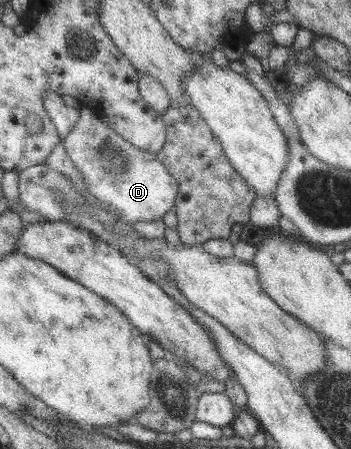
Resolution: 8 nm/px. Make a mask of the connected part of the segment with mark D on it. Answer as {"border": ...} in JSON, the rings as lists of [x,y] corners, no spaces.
{"border":[[[82,105],[78,120],[70,129],[70,132],[61,139],[68,157],[74,163],[76,170],[82,175],[86,188],[92,196],[118,210],[120,218],[124,218],[132,225],[137,222],[163,220],[167,212],[174,210],[175,200],[178,197],[178,190],[180,190],[178,181],[158,161],[154,153],[134,147],[122,136],[116,134],[109,127],[109,123],[105,123],[97,117],[95,110]]]}

